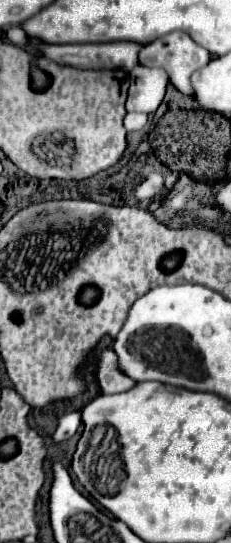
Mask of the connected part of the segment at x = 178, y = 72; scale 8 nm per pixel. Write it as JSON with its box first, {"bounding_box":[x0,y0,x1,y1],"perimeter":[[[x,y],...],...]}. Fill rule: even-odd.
{"bounding_box":[139,31,209,95],"perimeter":[[[173,31],[145,45],[139,53],[139,63],[147,67],[163,67],[181,93],[193,95],[189,77],[209,63],[209,51],[193,43],[185,31]]]}

